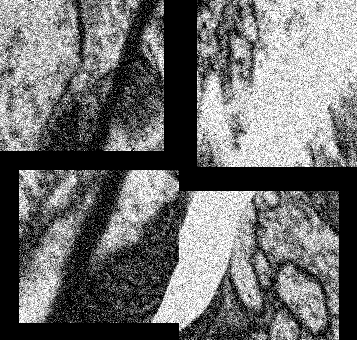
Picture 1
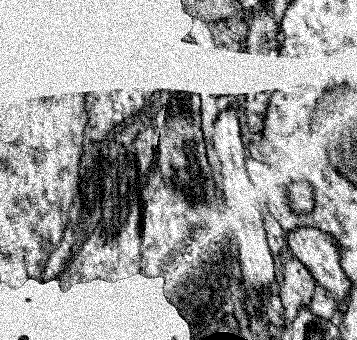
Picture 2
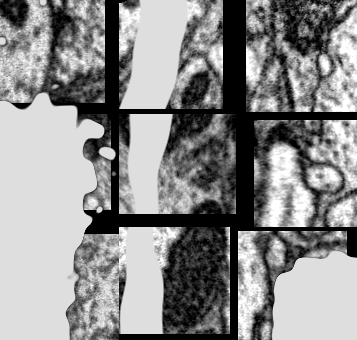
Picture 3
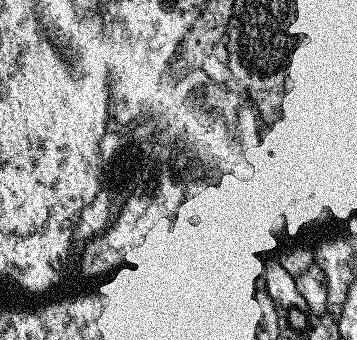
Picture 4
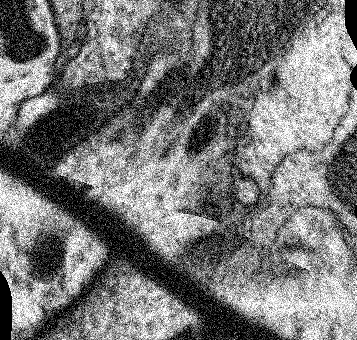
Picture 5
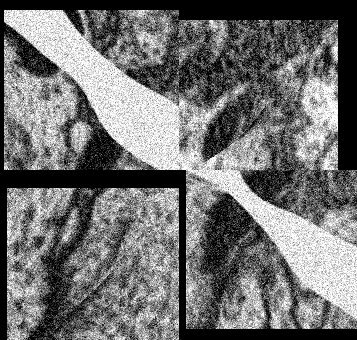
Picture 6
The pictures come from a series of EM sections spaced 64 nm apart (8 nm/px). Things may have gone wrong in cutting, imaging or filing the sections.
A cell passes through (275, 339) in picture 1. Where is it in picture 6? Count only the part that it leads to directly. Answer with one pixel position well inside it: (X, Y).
(346, 223)

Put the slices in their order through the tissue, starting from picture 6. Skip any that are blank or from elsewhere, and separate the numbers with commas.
6, 5, 4, 3, 2, 1

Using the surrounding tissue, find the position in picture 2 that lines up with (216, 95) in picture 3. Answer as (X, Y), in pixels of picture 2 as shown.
(201, 102)

